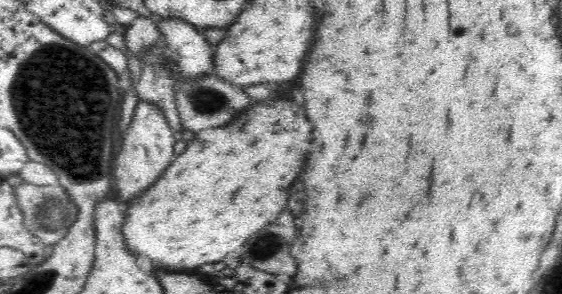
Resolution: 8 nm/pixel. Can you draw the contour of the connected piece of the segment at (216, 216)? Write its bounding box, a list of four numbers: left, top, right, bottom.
[123,101,311,271]

